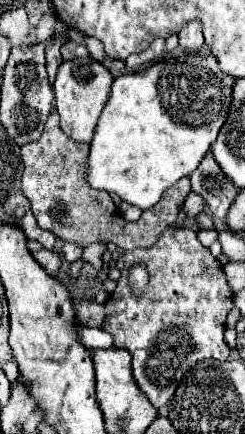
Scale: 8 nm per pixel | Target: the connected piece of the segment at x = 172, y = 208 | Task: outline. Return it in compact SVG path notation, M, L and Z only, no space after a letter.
M55 109L51 111L51 117L45 123L41 139L21 147L21 157L25 163L23 193L31 201L31 209L39 227L49 229L55 233L55 237L77 243L81 247L87 247L89 243L101 239L111 241L125 251L133 251L137 247L145 247L145 249L153 247L161 231L175 223L177 213L191 191L189 177L183 177L179 183L171 185L167 189L167 195L163 195L157 205L143 211L139 221L129 223L123 219L123 223L117 223L115 219L119 217L111 197L103 191L93 191L85 181L87 153L89 153L87 143L73 141L61 131L59 115L55 113Z

